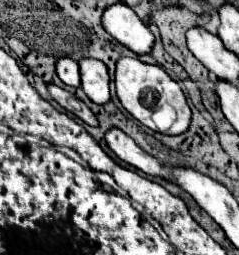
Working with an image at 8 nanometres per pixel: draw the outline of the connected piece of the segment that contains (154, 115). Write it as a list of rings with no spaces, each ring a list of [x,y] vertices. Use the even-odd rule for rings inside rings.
[[[121,57],[115,71],[115,89],[121,105],[151,131],[159,131],[165,135],[179,135],[187,131],[191,121],[187,99],[177,81],[173,81],[159,65],[143,63],[137,57]]]

